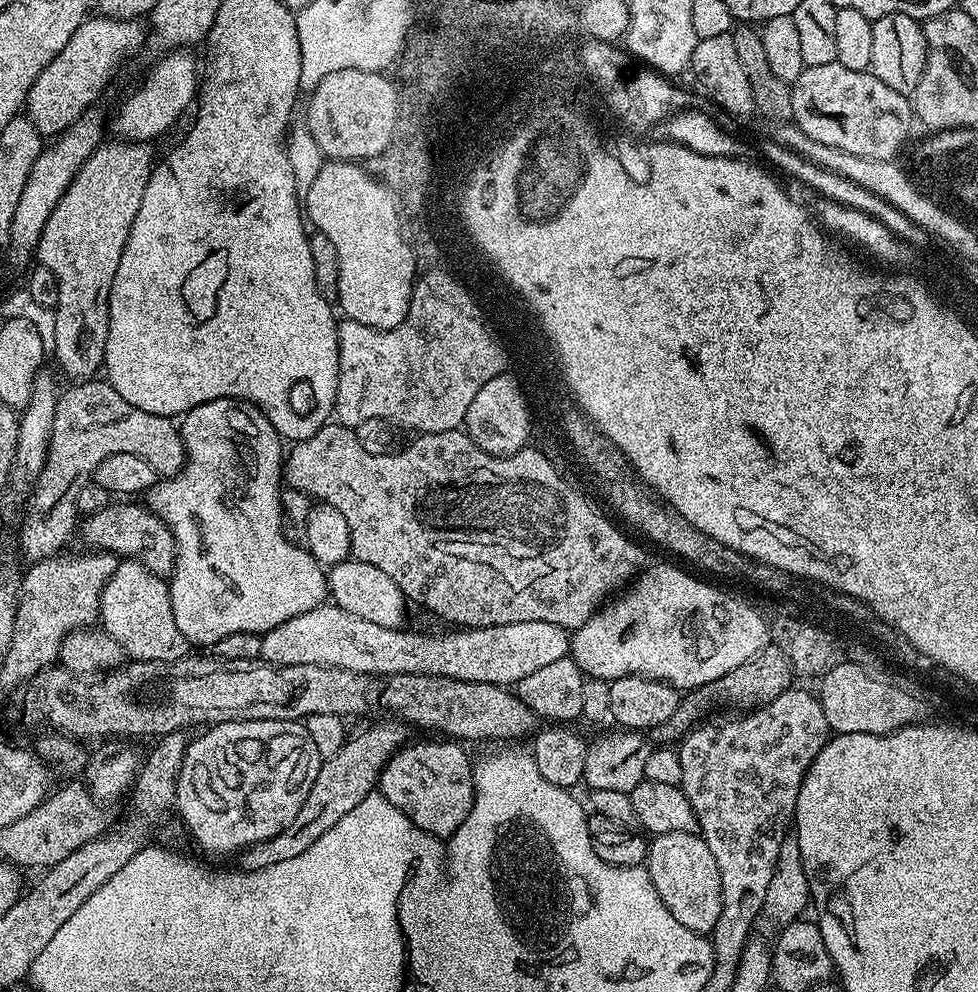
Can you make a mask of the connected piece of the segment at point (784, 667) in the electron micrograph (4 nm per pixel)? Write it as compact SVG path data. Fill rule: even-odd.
M773 646L764 648L758 654L754 654L754 658L742 662L742 666L730 670L730 674L726 674L706 686L689 691L681 699L678 710L674 710L674 714L670 714L670 718L666 718L666 722L662 722L662 726L651 729L651 739L664 746L683 740L693 728L707 717L704 715L715 704L737 704L740 707L737 709L740 710L759 708L760 705L770 703L774 698L778 698L778 694L787 692L789 688L793 687L794 680L792 678L794 679L793 668L783 656L782 650Z

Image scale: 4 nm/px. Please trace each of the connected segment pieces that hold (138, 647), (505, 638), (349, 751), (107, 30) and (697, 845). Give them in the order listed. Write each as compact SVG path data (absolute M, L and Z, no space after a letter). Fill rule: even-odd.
M121 559L108 585L100 595L99 623L103 631L122 646L125 657L150 662L174 662L189 655L188 639L178 630L174 612L170 606L168 580L155 576L136 560Z
M331 602L306 610L260 636L260 660L277 666L330 666L387 678L402 674L445 676L462 682L515 686L526 674L569 655L570 632L554 622L510 622L506 626L486 626L452 630L446 636L423 636L404 632L403 627L387 628L354 618Z
M388 718L385 724L376 724L357 736L349 735L338 754L322 761L318 778L314 778L314 786L310 786L310 794L306 794L306 802L302 802L302 810L298 810L298 818L294 818L294 822L290 822L282 834L243 849L238 856L239 867L245 872L257 872L266 870L266 866L274 866L274 862L298 858L298 854L302 854L302 850L306 850L326 830L330 830L338 818L346 818L346 814L350 814L350 810L354 810L362 798L373 795L386 762L390 762L394 753L409 743L408 732L409 725Z
M93 15L84 20L78 30L74 30L70 42L62 46L58 58L34 78L26 101L26 115L40 131L41 137L55 138L66 131L83 112L89 111L92 104L104 92L112 71L120 60L130 55L140 43L146 40L146 28L139 19L113 20L110 16Z
M662 833L653 835L648 846L646 867L662 902L682 926L700 935L716 928L722 914L722 878L710 846L697 833Z

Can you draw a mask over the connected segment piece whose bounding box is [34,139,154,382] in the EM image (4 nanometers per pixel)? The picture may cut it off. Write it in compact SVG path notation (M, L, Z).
M121 139L112 143L116 144L101 143L80 167L80 173L76 175L74 182L70 182L66 194L62 194L50 218L46 218L46 226L34 253L38 263L56 275L58 312L63 319L65 316L69 320L68 372L76 382L95 377L104 367L108 295L112 289L114 274L118 270L118 262L122 258L122 250L126 246L126 238L130 238L130 226L138 214L138 206L142 206L142 194L146 194L146 182L151 178L154 167L151 143Z

